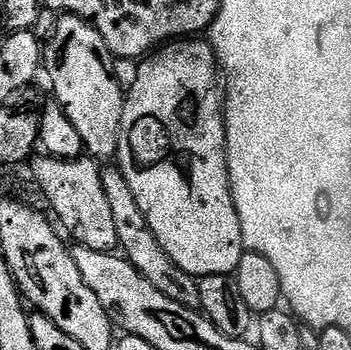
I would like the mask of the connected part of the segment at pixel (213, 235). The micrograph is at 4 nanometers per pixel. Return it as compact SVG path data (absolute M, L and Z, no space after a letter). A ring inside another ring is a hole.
M177 39L157 48L155 52L137 64L137 77L134 79L133 86L126 91L124 98L124 122L120 132L118 154L120 173L126 175L126 183L130 183L130 191L134 191L134 199L138 199L138 207L142 207L142 215L146 215L146 223L150 223L150 231L158 235L158 243L162 243L166 255L170 255L170 259L174 259L174 263L178 263L182 271L186 271L191 277L197 279L223 273L235 274L238 263L246 251L238 211L232 198L232 184L228 182L228 140L226 139L226 126L224 126L226 89L222 84L222 70L211 44L207 40L204 40L205 42L200 40L204 39Z

